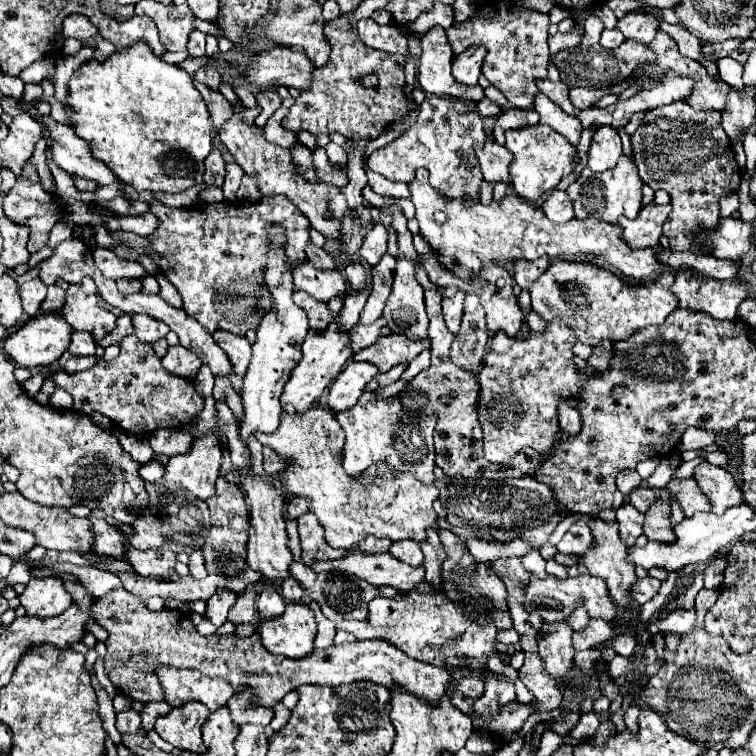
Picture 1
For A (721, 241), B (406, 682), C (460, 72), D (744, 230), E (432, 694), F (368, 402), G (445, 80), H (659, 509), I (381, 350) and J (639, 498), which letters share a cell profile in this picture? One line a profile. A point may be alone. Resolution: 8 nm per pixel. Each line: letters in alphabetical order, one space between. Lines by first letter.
A D
B E
C
F
G
H
I
J

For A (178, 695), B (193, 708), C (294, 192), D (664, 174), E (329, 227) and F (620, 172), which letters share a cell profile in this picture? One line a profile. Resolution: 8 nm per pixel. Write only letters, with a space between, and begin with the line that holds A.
A
B
C E
D
F

